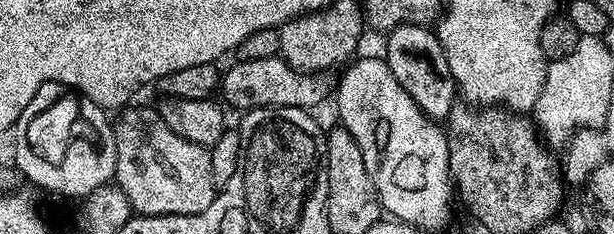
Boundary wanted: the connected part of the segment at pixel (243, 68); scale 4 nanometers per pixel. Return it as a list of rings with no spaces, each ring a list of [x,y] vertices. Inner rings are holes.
[[[280,55],[268,59],[235,60],[230,70],[220,77],[220,93],[226,96],[227,106],[235,105],[238,111],[272,107],[296,107],[307,111],[313,110],[326,96],[331,96],[332,81],[325,72],[307,75],[297,73]]]

